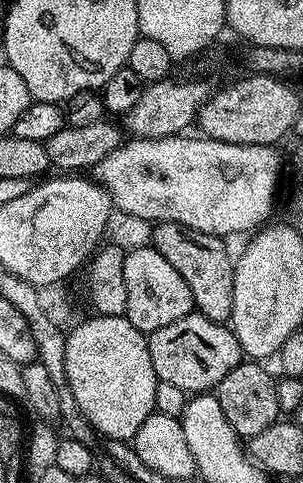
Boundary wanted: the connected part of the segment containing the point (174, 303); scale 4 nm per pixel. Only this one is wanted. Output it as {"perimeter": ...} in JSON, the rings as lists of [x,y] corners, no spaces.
{"perimeter":[[[152,247],[128,249],[126,254],[125,291],[129,303],[125,316],[129,319],[129,323],[133,323],[133,327],[150,335],[161,331],[161,327],[169,327],[169,323],[177,323],[177,319],[192,313],[196,308],[193,291],[165,256]]]}

